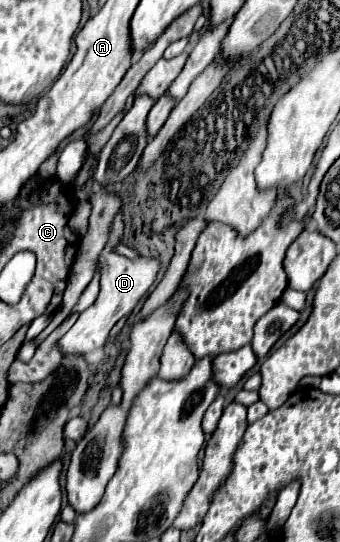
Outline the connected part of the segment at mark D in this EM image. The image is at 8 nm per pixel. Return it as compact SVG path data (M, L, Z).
M118 213L116 219L114 219L114 227L112 227L112 235L104 247L104 251L100 253L98 261L102 263L102 277L100 277L100 295L98 299L86 309L80 313L78 321L68 329L68 333L58 341L58 347L60 347L60 353L62 355L82 355L86 357L88 353L92 353L94 349L100 349L106 339L108 339L108 333L112 329L112 325L128 315L136 303L146 295L146 291L150 289L150 285L154 283L156 279L156 273L158 273L158 261L156 259L140 259L140 261L130 261L128 257L122 257L122 255L116 255L112 251L112 247L120 241L120 235L122 235L122 215Z

